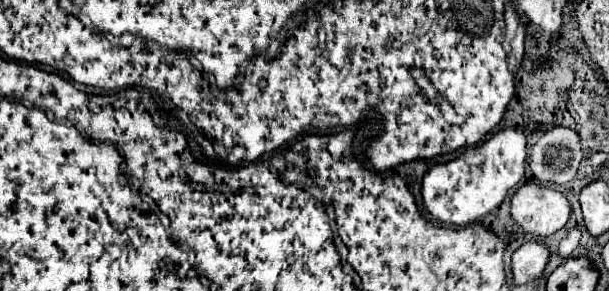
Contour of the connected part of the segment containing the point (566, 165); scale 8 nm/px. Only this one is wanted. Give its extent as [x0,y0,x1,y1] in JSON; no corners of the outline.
[528,126,582,184]

